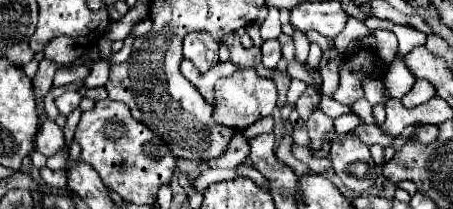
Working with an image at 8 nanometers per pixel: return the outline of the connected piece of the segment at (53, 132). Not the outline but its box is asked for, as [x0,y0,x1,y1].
[37,119,65,157]

